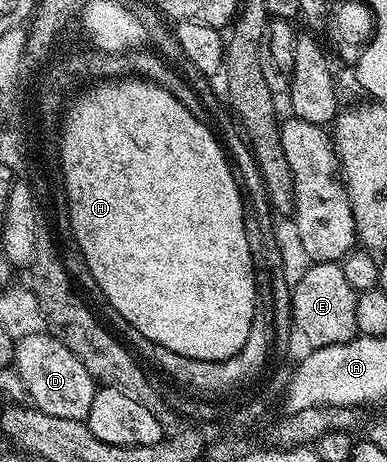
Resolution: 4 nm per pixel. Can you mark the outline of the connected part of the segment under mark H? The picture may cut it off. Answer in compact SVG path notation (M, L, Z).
M124 77L119 81L121 83L96 83L72 99L72 118L68 119L68 129L64 134L64 191L67 195L72 237L76 239L78 249L105 300L143 337L148 337L150 341L165 346L174 353L200 361L218 362L234 358L246 343L258 308L256 267L252 263L250 241L246 241L246 199L241 184L236 184L232 167L228 164L215 133L211 131L212 127L196 117L193 108L175 90L169 89L163 82L149 81L143 77Z

